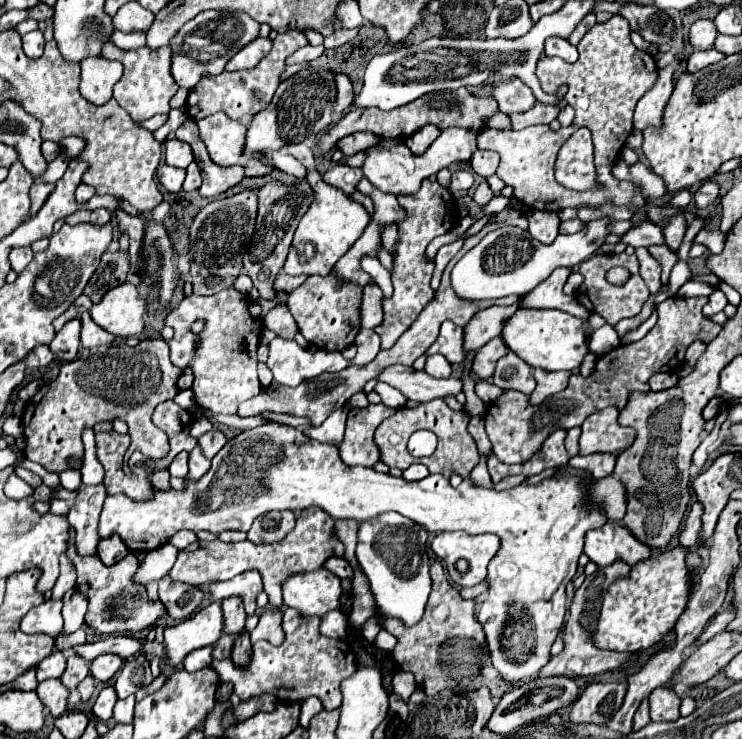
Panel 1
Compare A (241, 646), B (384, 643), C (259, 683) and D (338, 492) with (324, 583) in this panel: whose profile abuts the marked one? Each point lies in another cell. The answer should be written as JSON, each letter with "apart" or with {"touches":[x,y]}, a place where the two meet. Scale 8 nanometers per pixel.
{"A":"apart","B":"apart","C":{"touches":[302,612]},"D":"apart"}

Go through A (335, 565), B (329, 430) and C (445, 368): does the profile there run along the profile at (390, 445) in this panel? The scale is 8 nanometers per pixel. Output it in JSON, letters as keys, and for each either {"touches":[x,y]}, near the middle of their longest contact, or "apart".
{"A":"apart","B":"apart","C":"apart"}

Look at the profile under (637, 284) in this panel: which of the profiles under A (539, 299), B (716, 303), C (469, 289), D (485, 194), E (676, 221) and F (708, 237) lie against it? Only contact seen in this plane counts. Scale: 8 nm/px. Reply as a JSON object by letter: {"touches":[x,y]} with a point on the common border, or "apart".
{"A":{"touches":[581,304]},"B":"apart","C":{"touches":[587,259]},"D":"apart","E":"apart","F":"apart"}

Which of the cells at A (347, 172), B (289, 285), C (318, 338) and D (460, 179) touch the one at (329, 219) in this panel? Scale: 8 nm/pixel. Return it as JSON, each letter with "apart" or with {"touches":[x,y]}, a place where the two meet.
{"A":{"touches":[334,186]},"B":{"touches":[292,274]},"C":{"touches":[320,274]},"D":"apart"}

